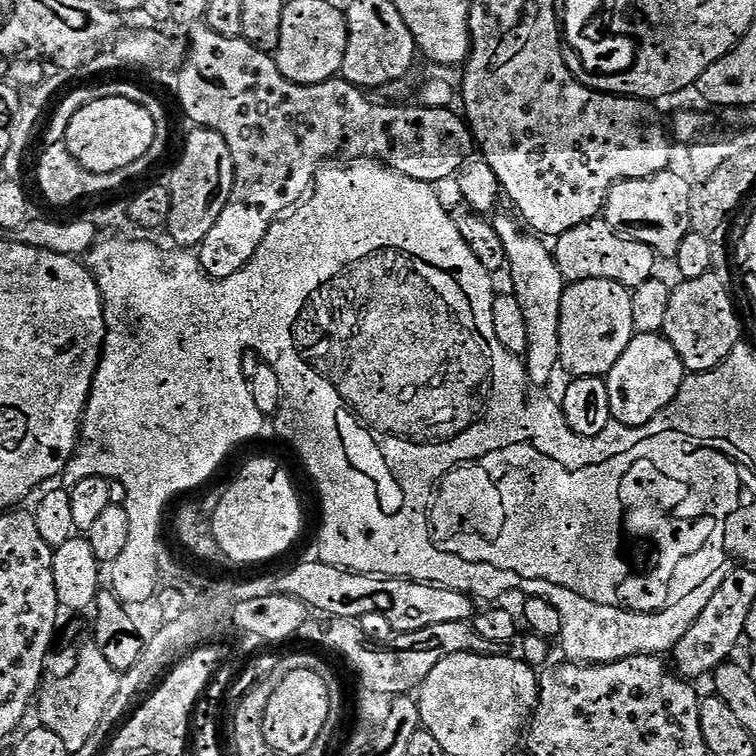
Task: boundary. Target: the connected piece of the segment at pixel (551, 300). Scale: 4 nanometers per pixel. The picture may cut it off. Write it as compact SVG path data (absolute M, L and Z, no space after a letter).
M500 216L494 225L502 246L506 246L508 274L512 277L512 295L518 298L522 306L522 318L526 320L528 351L526 353L526 371L529 385L544 384L555 372L560 362L560 303L564 297L566 281L558 270L553 253L543 239L520 232L521 225L515 219Z

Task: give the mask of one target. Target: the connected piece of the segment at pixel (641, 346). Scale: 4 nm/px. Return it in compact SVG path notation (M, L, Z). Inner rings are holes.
M636 334L626 346L626 350L622 350L622 358L614 362L606 379L612 420L637 428L646 426L650 418L654 418L662 410L666 410L670 402L674 402L685 382L686 369L682 358L678 358L678 350L670 346L664 335Z

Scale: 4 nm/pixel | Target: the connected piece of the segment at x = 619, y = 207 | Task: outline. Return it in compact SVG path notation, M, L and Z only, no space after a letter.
M675 170L659 172L650 178L637 180L622 180L608 191L604 203L602 218L611 226L619 236L628 240L642 242L656 251L657 257L674 258L678 254L678 246L682 246L682 238L690 231L690 194L692 184L684 181Z

